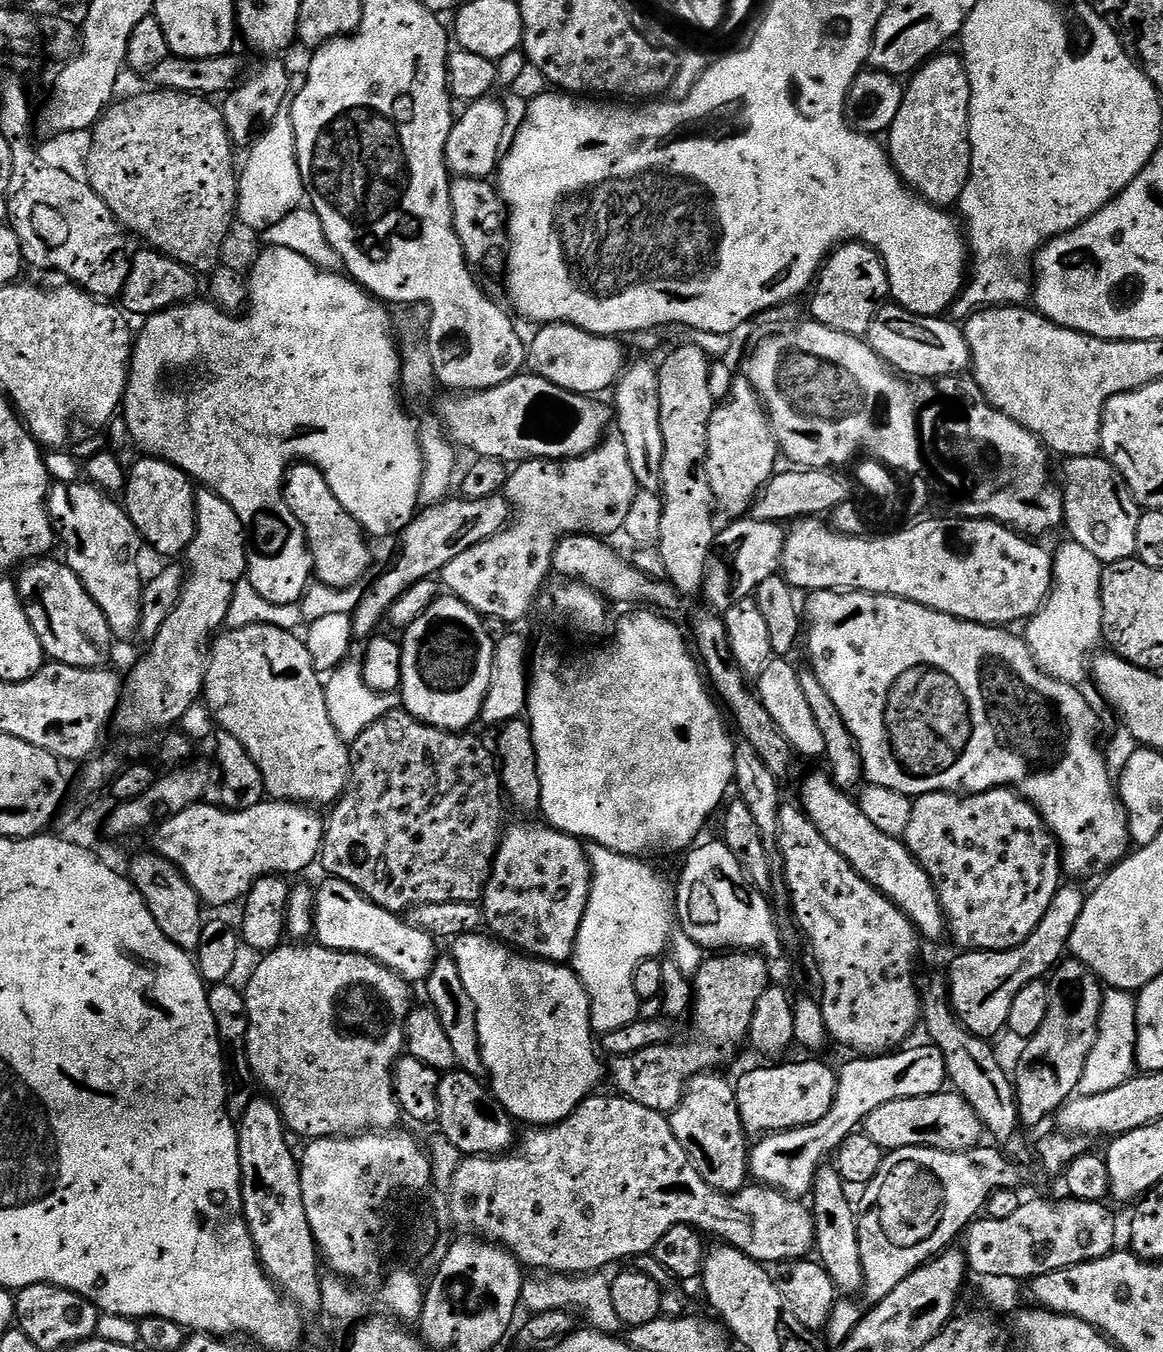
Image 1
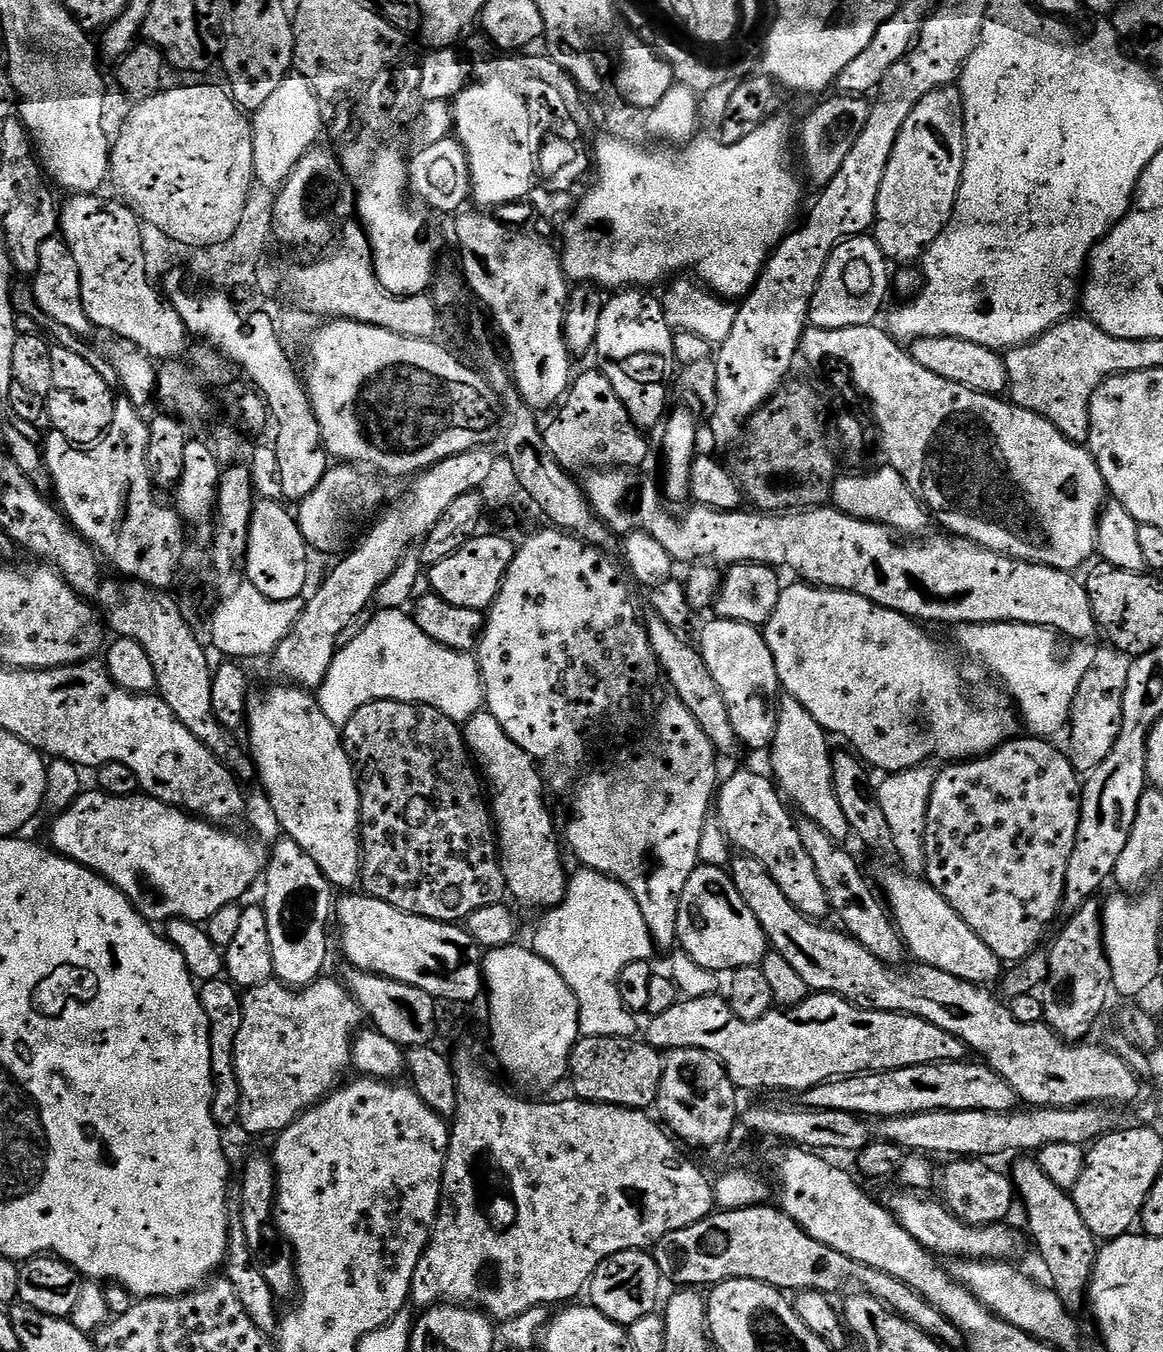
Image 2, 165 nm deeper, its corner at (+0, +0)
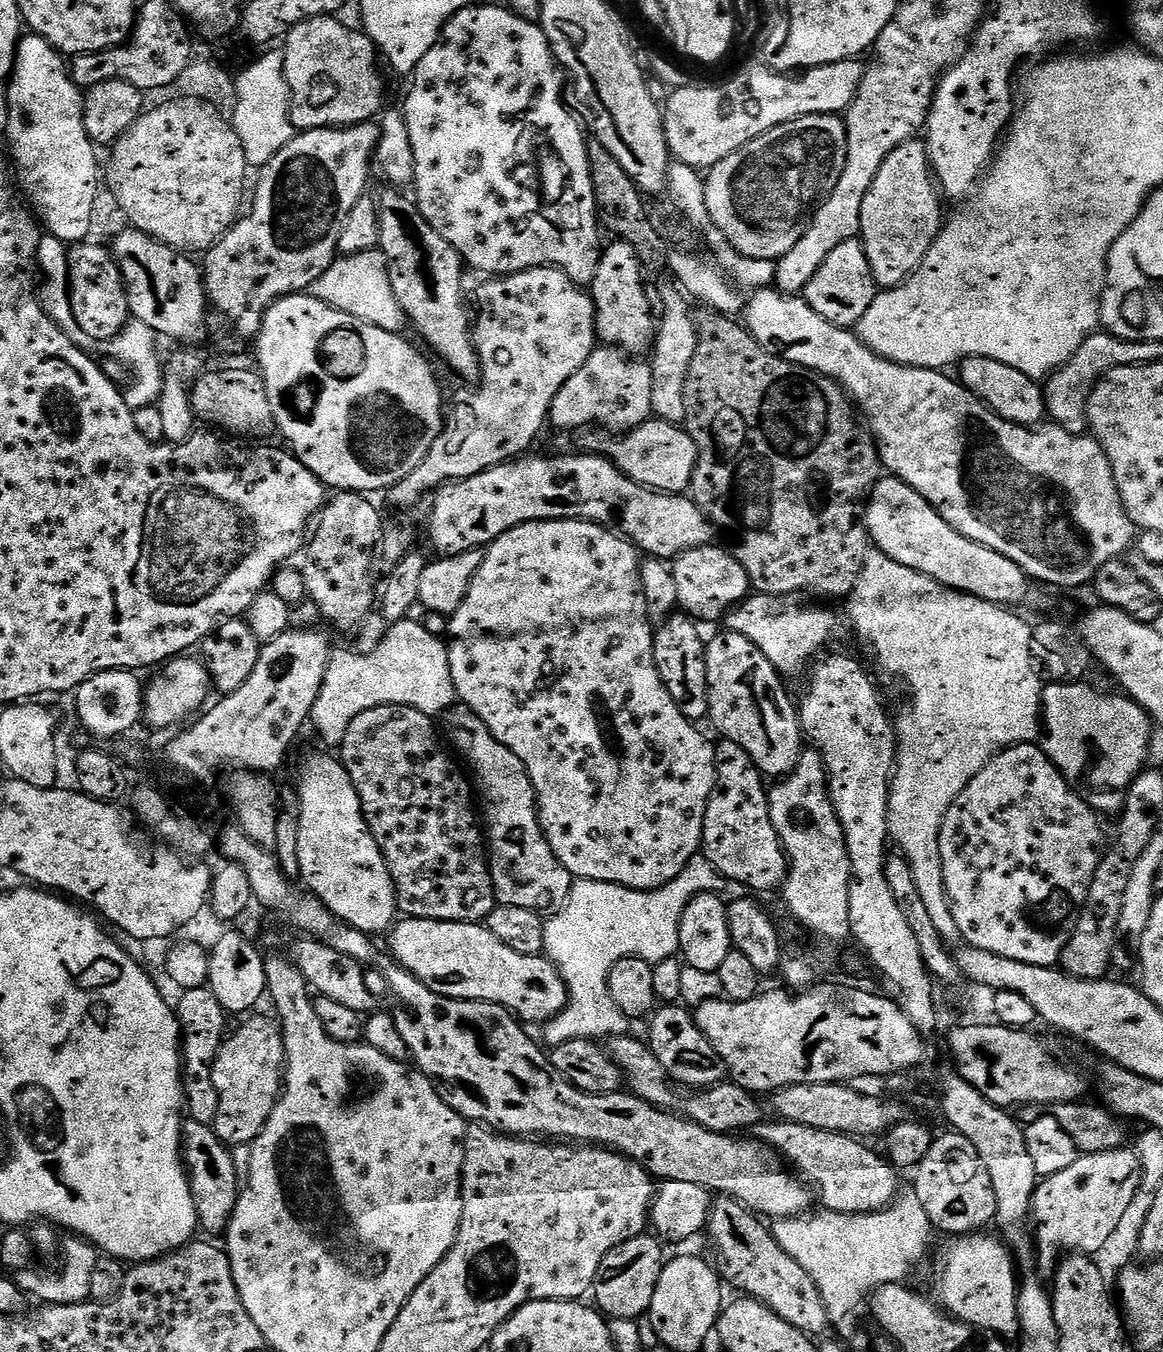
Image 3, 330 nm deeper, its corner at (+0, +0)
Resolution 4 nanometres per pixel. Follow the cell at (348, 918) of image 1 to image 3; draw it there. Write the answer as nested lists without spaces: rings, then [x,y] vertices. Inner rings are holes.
[[[404,918],[391,929],[391,936],[390,952],[400,967],[443,996],[501,1004],[528,1026],[543,1026],[568,1006],[566,982],[547,956],[518,954],[518,950],[494,938],[483,923]]]

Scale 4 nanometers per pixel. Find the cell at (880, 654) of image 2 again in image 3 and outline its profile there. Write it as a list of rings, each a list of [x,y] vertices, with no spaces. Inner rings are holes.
[[[752,594],[739,606],[732,608],[726,616],[727,631],[742,634],[747,640],[754,642],[754,646],[758,646],[758,650],[766,654],[781,677],[789,681],[798,679],[800,675],[803,677],[811,669],[836,632],[836,616],[830,609],[799,604],[798,601],[799,599],[786,596]]]

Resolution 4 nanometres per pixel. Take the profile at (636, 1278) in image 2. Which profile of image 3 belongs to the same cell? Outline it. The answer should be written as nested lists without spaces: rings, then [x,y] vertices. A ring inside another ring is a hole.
[[[641,1234],[622,1242],[622,1246],[614,1246],[614,1250],[602,1258],[594,1285],[594,1302],[607,1317],[639,1321],[640,1315],[643,1317],[647,1313],[654,1302],[654,1290],[666,1263],[662,1245],[655,1235]]]

